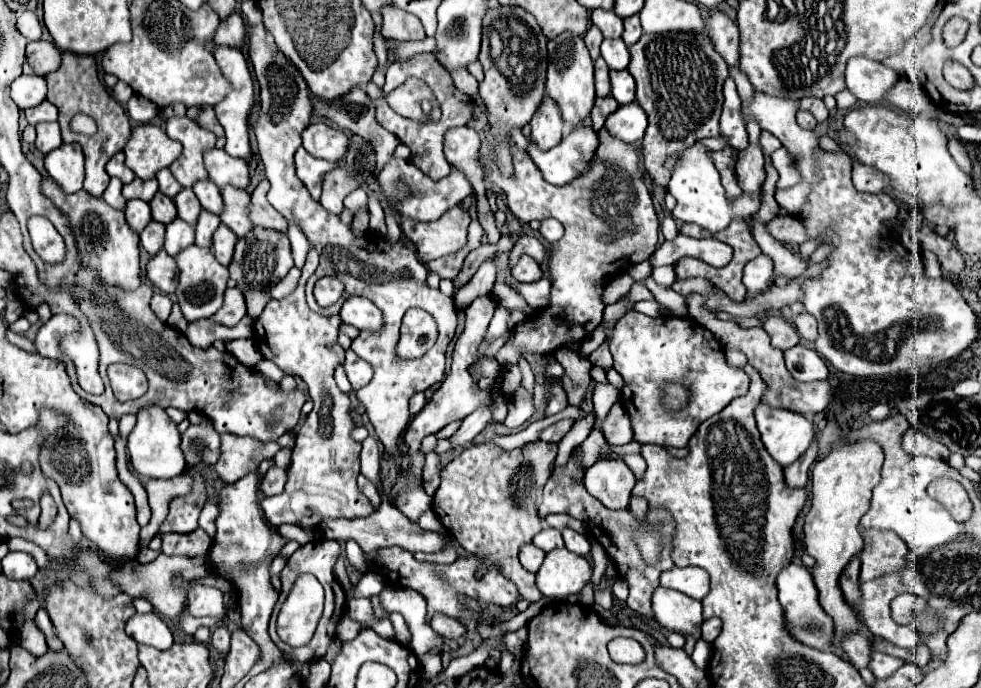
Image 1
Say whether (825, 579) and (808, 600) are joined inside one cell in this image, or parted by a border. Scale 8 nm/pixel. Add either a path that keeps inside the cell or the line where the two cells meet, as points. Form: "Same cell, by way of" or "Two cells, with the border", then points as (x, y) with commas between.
Two cells, with the border (811, 570), (814, 583), (818, 588), (820, 605), (833, 619), (834, 648)

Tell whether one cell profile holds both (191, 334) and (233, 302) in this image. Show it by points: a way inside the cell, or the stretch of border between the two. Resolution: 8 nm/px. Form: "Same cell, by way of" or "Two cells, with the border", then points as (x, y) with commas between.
Two cells, with the border (213, 317), (218, 323), (231, 327), (237, 325), (245, 316), (247, 316)

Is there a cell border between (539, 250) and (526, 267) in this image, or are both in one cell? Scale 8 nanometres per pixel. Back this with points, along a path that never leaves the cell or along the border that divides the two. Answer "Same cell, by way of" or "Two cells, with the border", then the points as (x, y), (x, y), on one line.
Two cells, with the border (511, 270), (512, 267), (514, 267), (514, 265), (518, 263), (518, 259), (523, 254), (528, 254), (530, 257), (533, 257), (540, 264)

